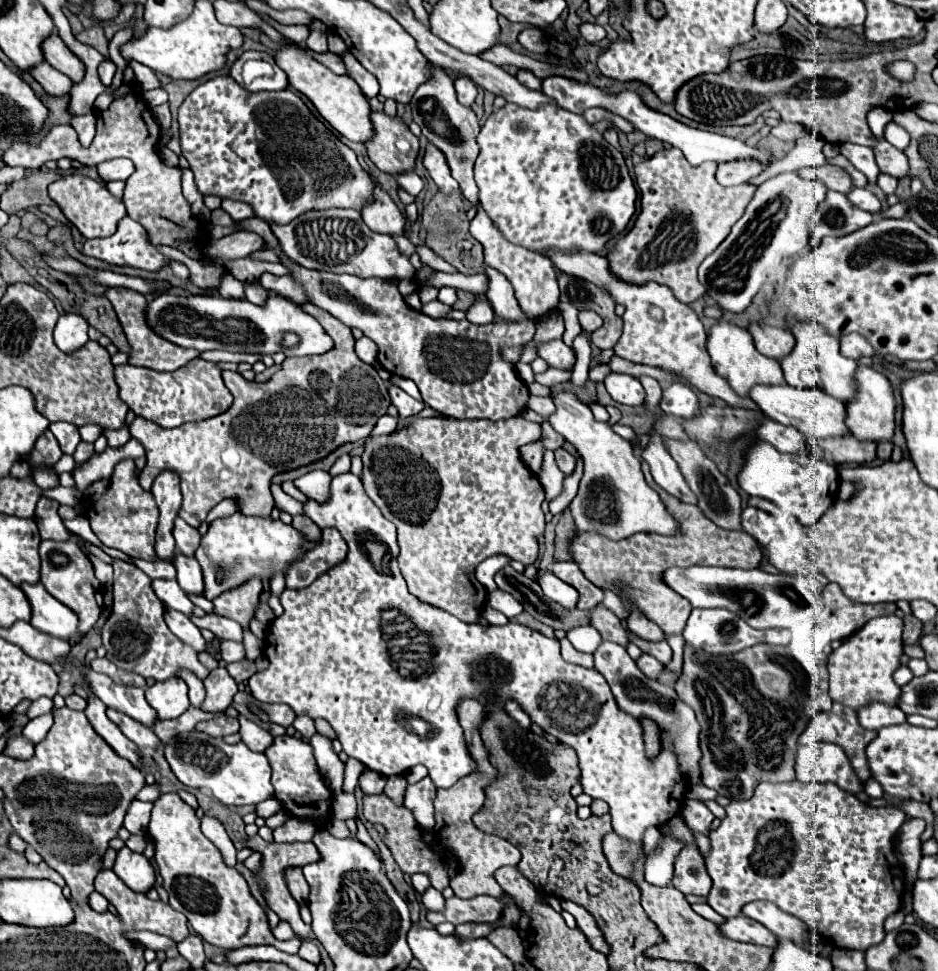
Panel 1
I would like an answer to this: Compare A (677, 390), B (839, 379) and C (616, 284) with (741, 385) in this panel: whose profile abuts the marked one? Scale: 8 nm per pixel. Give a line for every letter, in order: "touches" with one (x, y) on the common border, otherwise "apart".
A: apart
B: touches (783, 372)
C: touches (719, 373)

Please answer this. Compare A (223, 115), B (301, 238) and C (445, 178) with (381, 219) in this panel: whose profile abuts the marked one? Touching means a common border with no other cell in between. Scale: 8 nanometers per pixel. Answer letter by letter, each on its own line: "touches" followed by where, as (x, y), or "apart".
A: touches (373, 197)
B: touches (372, 229)
C: apart

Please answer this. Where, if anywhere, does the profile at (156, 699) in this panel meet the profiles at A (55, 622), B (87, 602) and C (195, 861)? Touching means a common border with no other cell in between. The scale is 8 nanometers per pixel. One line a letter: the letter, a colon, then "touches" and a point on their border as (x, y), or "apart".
A: apart
B: apart
C: apart

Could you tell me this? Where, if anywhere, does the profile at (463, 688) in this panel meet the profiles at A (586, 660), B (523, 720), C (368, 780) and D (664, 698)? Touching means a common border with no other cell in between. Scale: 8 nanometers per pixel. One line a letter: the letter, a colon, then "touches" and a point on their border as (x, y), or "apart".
A: touches (570, 662)
B: touches (519, 706)
C: touches (376, 771)
D: touches (613, 695)

